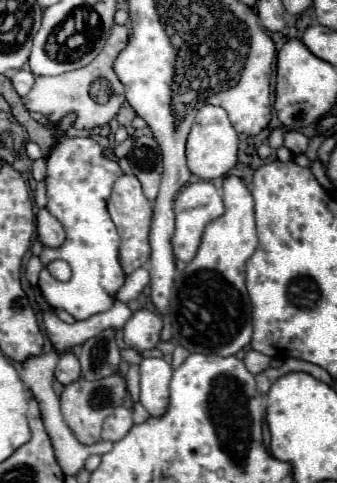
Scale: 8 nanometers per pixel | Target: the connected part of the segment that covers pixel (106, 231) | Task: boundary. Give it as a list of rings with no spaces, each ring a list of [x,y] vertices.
[[[60,134],[46,158],[46,188],[48,188],[48,212],[58,218],[66,232],[64,244],[58,248],[44,248],[40,260],[44,266],[52,260],[66,260],[72,268],[68,282],[58,282],[46,268],[40,272],[40,290],[44,300],[52,308],[66,310],[76,320],[86,320],[94,314],[108,310],[114,304],[114,296],[124,284],[124,270],[118,262],[120,236],[108,214],[108,198],[122,168],[118,162],[104,154],[104,148],[88,136]]]

